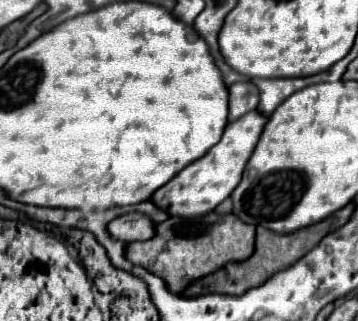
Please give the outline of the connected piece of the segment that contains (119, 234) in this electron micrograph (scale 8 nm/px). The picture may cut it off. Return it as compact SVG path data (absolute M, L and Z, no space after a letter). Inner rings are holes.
M140 212L124 214L108 224L108 232L116 240L124 242L136 242L136 240L148 240L152 234L156 234L156 224Z

